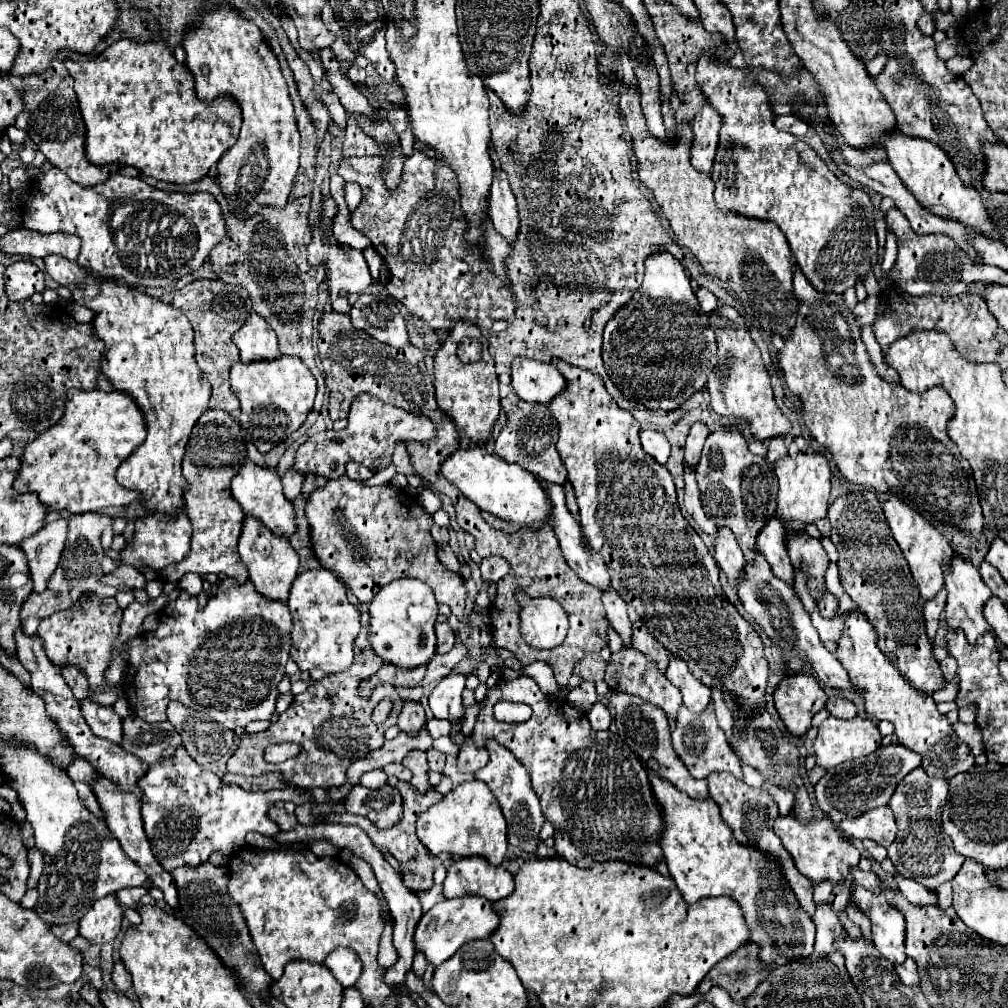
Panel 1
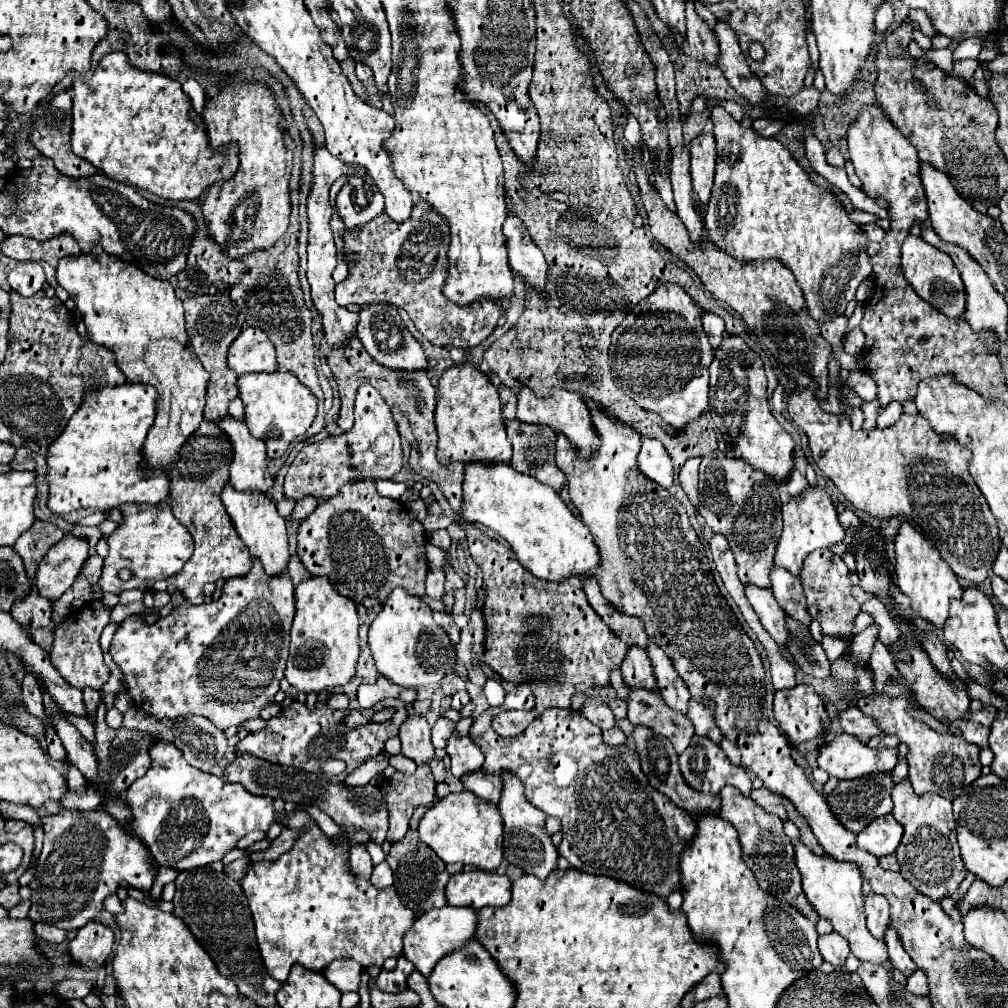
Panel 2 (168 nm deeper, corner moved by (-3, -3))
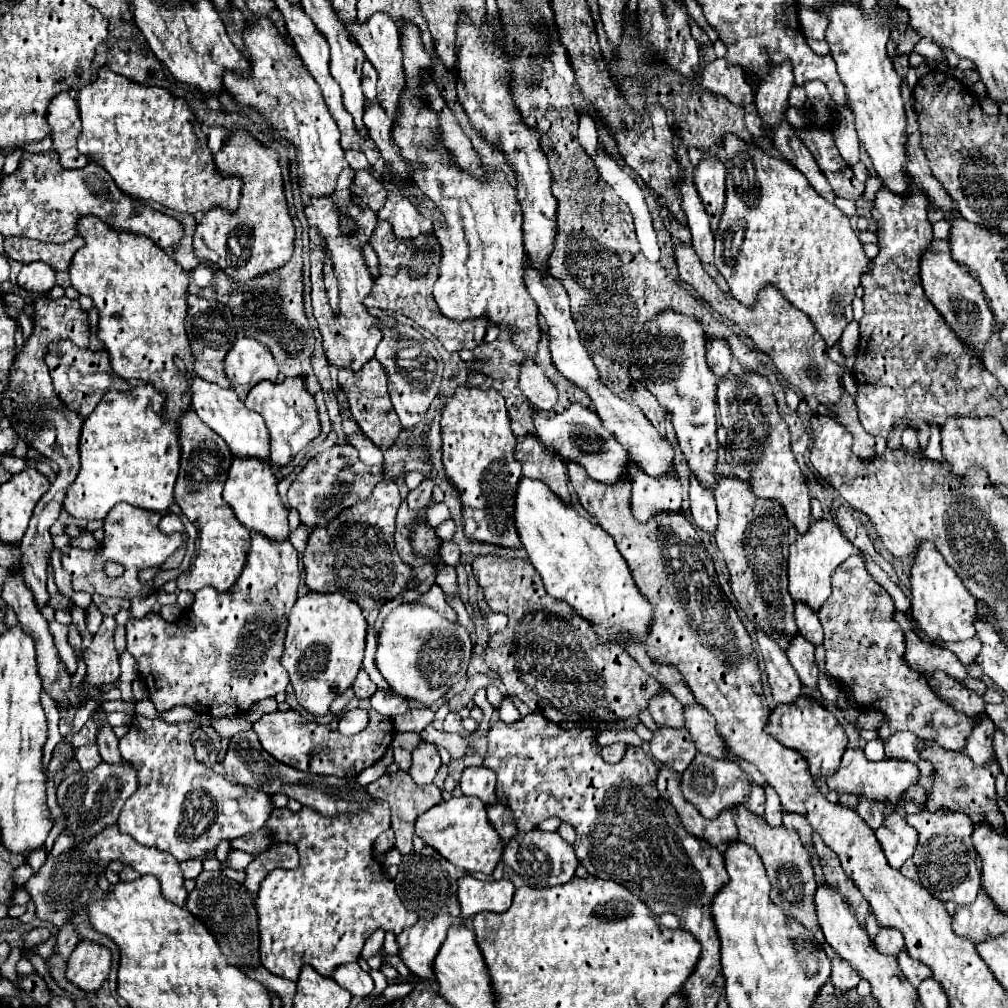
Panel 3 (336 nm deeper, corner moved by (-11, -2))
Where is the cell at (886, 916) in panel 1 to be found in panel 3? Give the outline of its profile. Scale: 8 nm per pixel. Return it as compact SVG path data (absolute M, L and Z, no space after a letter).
M903 949L899 955L897 955L897 961L899 961L899 969L903 971L905 979L913 985L913 987L919 987L921 981L925 981L927 977L931 977L931 969L923 963L919 963L917 959L911 959L911 955Z

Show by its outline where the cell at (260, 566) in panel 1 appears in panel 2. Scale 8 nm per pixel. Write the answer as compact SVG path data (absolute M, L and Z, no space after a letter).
M225 484L221 490L221 502L239 534L239 538L249 548L251 556L257 556L265 568L267 574L275 576L283 572L289 564L289 548L287 548L287 532L285 532L285 520L279 516L275 502L261 492L239 492L237 488L231 488L231 484Z

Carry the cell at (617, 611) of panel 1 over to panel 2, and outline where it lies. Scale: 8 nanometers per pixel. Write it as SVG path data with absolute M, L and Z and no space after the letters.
M635 646L629 648L629 652L621 664L621 676L629 688L657 690L657 680L653 674L651 660L649 660L647 652L641 648L635 648Z

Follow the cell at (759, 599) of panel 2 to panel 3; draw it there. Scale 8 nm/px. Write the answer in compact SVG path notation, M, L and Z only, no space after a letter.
M795 635L789 639L787 645L787 657L797 671L799 679L807 687L817 687L817 661L815 661L815 645L811 645L803 635Z

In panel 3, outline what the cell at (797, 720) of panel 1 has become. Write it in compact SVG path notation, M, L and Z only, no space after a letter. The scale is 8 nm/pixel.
M803 695L799 699L795 699L795 703L781 703L773 709L771 717L769 717L769 725L767 731L783 745L799 751L803 755L803 759L809 765L809 771L813 773L815 779L823 779L825 775L829 775L831 771L835 771L835 767L839 767L839 759L843 755L843 751L847 749L847 735L845 729L837 719L827 719L829 717L829 709L817 701L815 697Z

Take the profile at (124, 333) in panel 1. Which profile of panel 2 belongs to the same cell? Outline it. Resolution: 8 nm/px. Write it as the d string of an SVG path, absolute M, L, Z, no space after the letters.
M99 248L97 252L71 256L71 260L73 262L59 262L57 282L69 292L69 296L75 298L75 304L83 316L83 322L87 326L91 340L101 346L107 346L115 354L115 364L127 376L127 380L153 384L159 392L155 422L143 444L143 454L151 468L169 470L171 464L179 458L181 444L203 422L205 388L209 382L207 372L201 368L199 358L193 354L189 346L189 338L185 332L183 304L175 296L175 290L167 280L163 282L159 278L147 276L143 270L135 268L133 264L123 264L123 260L117 260L117 256L101 252Z

